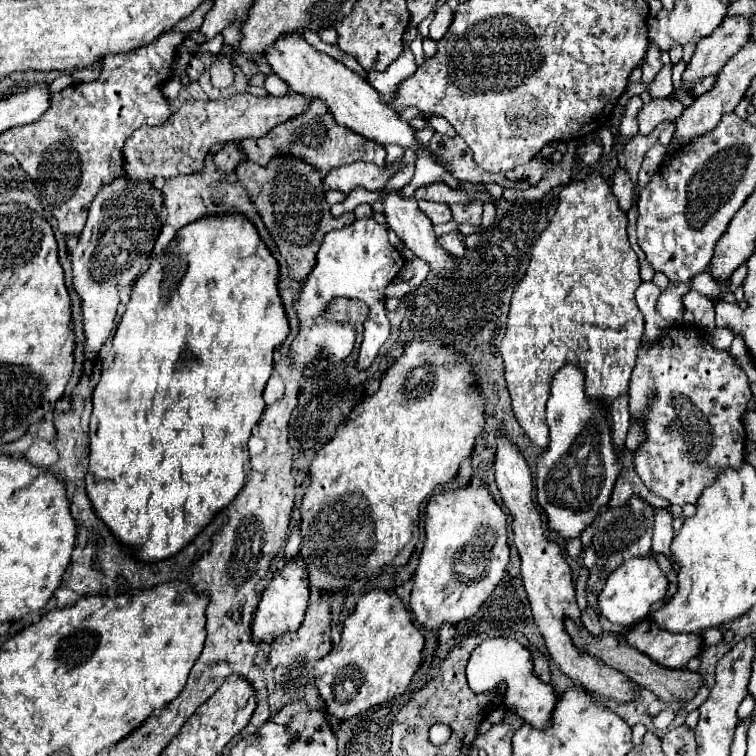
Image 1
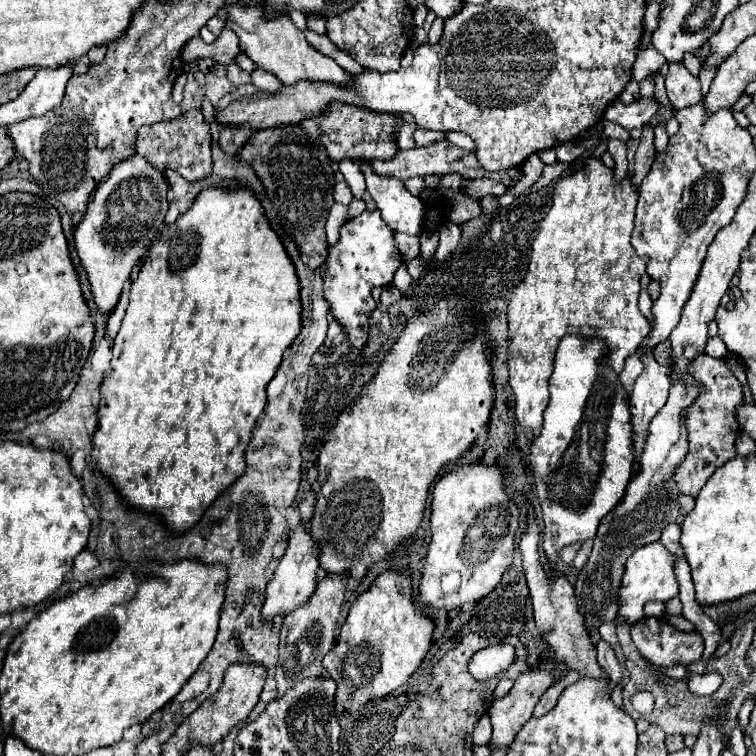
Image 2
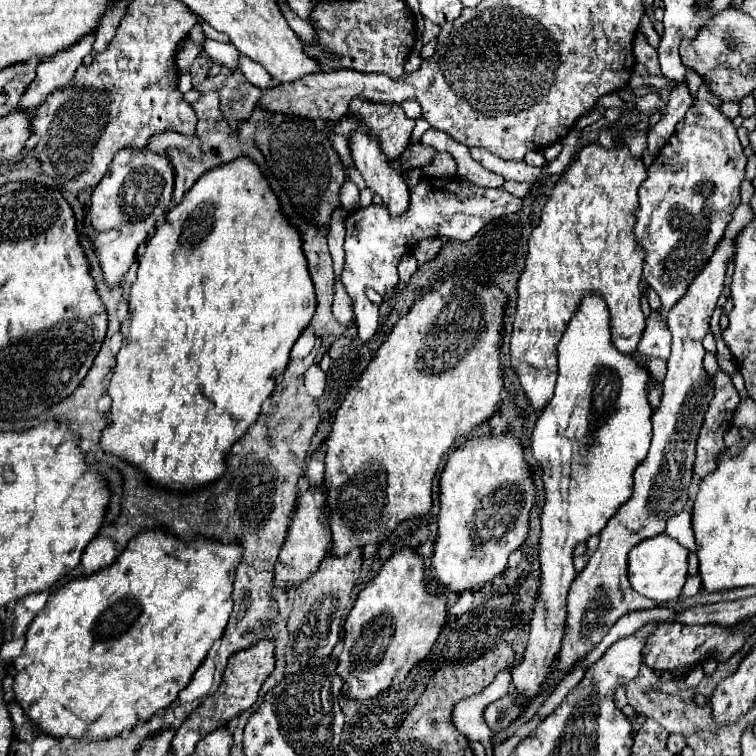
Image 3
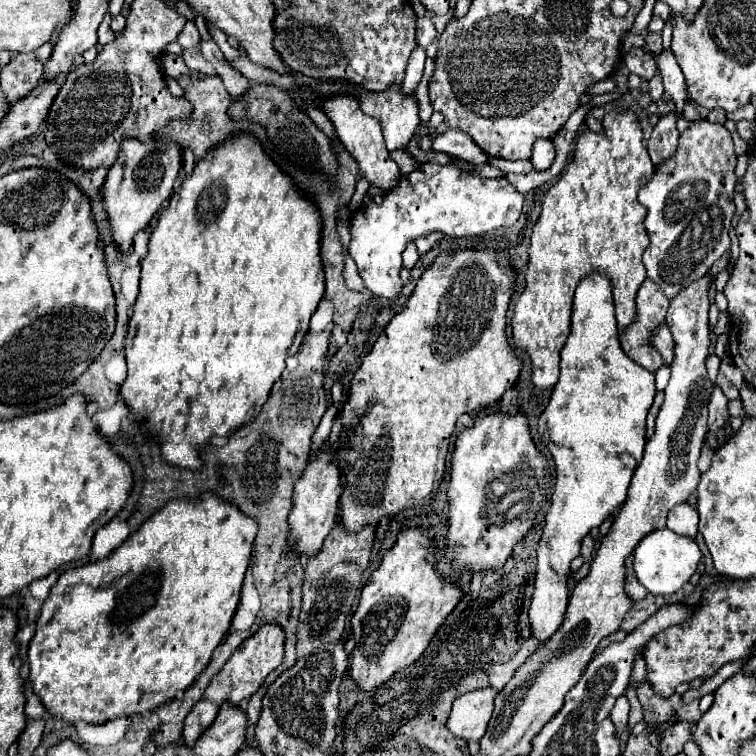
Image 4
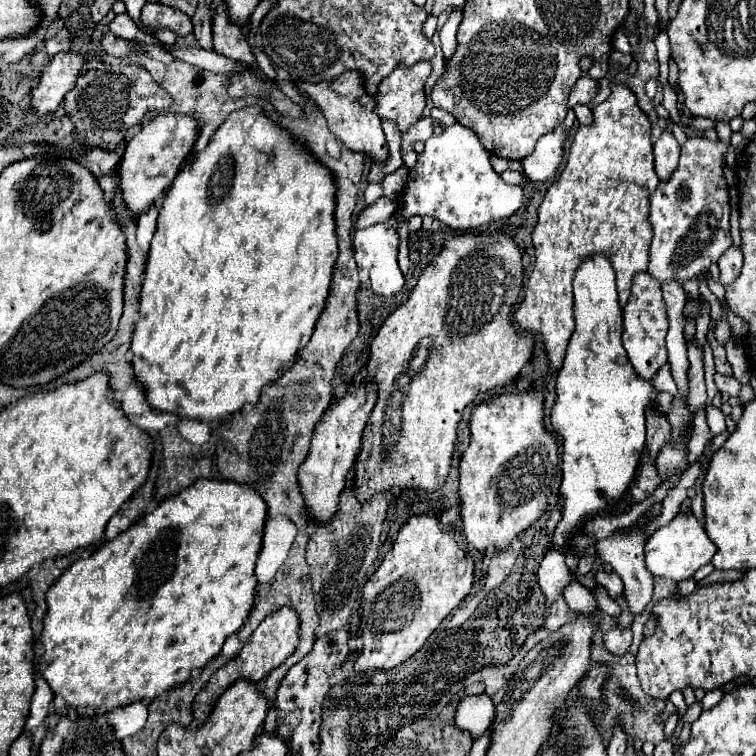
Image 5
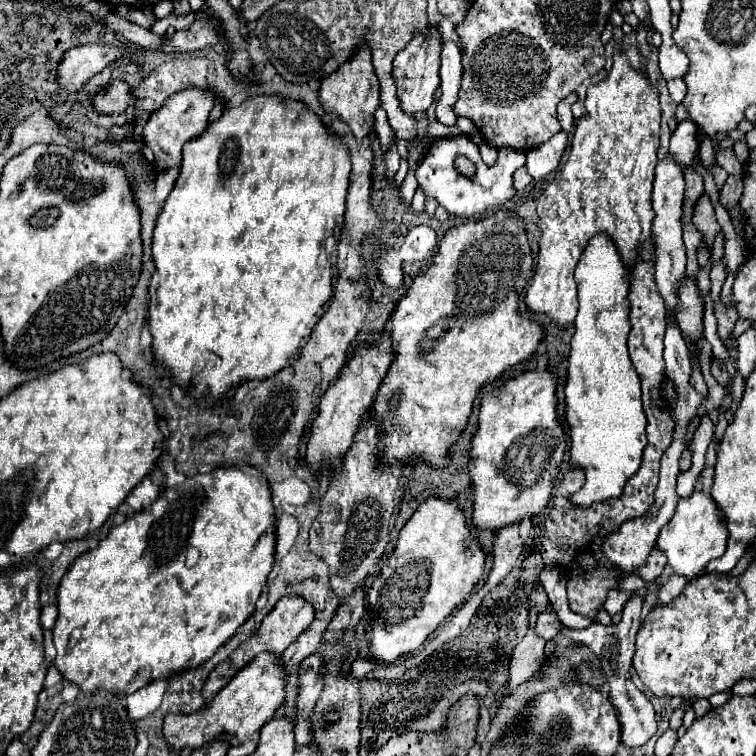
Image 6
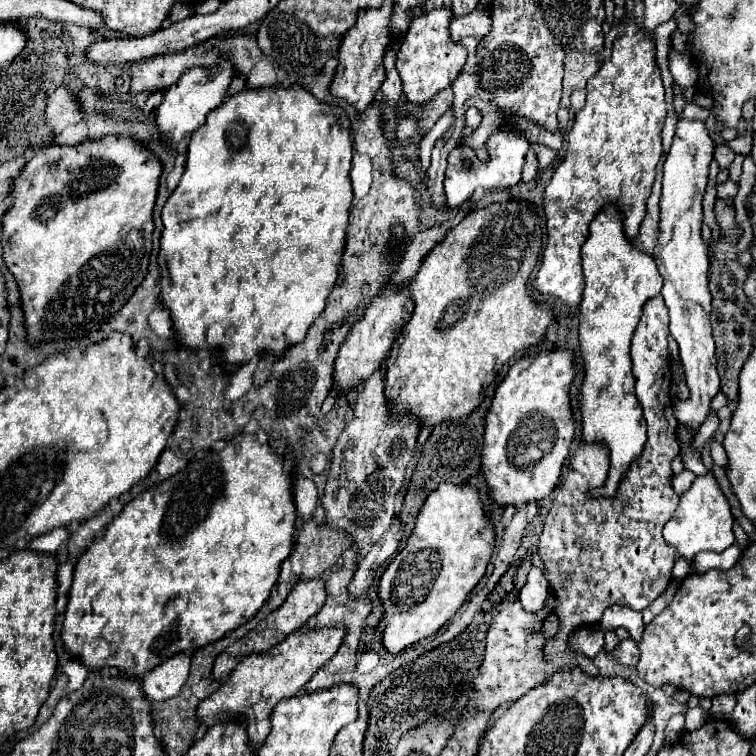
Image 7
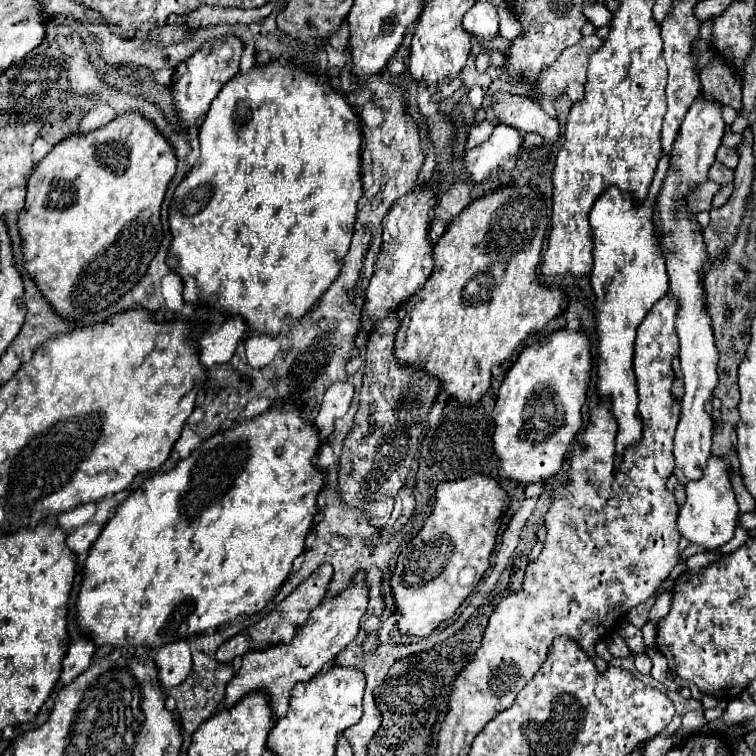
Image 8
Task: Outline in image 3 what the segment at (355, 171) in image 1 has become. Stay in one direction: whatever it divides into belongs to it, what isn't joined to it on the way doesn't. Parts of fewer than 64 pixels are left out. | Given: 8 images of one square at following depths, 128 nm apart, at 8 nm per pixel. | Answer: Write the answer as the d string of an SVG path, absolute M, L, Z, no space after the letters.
M412 144L412 146L408 146L408 150L406 150L400 158L392 160L392 166L394 166L396 170L400 170L400 172L406 172L406 170L420 168L420 166L428 164L434 154L436 154L436 150L430 148L430 146Z

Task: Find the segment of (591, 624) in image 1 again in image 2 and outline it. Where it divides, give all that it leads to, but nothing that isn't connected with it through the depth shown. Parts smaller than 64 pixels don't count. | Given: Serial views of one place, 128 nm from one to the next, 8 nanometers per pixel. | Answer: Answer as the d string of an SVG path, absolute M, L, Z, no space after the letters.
M600 640L598 646L596 646L596 650L598 650L598 664L600 664L600 668L604 672L608 672L612 688L620 686L620 682L622 682L622 666L620 666L620 662L618 662L612 646L606 644L604 640Z

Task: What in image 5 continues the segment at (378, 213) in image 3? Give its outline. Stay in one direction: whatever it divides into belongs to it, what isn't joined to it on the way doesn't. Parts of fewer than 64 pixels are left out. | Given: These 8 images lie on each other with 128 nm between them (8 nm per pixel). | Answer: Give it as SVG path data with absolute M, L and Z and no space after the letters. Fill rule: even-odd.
M462 124L444 128L438 136L426 140L424 152L418 156L416 166L408 174L404 194L404 218L430 214L452 230L476 230L482 224L508 218L522 206L522 188L506 184L492 168L490 156ZM394 216L386 224L374 224L370 228L358 230L354 234L354 258L356 264L364 270L368 270L372 290L385 297L391 297L404 287L404 275L398 268L396 256L398 256L398 234L396 234L396 220Z

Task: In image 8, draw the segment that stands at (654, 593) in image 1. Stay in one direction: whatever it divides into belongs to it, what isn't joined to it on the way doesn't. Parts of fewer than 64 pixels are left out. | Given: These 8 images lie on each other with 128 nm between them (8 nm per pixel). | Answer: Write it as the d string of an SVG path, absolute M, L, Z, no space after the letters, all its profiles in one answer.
M710 456L704 476L686 486L686 504L678 514L678 530L692 544L716 550L734 536L736 520L738 520L738 504L730 482L730 464L720 456Z

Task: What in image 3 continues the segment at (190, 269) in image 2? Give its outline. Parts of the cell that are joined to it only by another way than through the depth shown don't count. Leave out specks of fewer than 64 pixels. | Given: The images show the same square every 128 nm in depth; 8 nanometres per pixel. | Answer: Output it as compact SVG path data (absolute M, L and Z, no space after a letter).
M240 156L224 166L216 166L208 172L204 172L192 190L184 194L184 198L166 212L164 224L158 226L156 234L148 240L146 250L140 258L138 266L138 278L132 284L130 290L130 322L124 326L122 324L122 334L124 334L124 344L116 356L116 372L112 374L108 394L112 398L112 408L110 408L110 424L102 434L102 448L106 452L112 452L116 456L122 456L126 462L136 464L142 468L152 480L152 484L168 484L168 488L178 488L178 490L192 490L204 484L210 484L218 476L224 474L224 460L230 450L230 446L240 440L240 436L252 426L260 414L262 402L272 394L274 382L278 374L284 372L290 350L298 336L306 330L310 324L312 316L316 310L316 292L314 292L314 282L308 272L308 262L302 250L302 234L300 230L290 224L290 220L284 216L282 206L268 186L264 174L260 168L250 160L248 156Z

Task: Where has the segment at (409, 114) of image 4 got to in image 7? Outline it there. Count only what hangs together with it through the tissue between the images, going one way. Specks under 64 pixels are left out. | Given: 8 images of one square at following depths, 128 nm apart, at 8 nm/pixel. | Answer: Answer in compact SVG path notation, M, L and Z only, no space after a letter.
M448 6L424 12L420 18L416 18L410 24L410 28L402 40L396 68L402 78L404 96L412 104L430 102L440 90L452 86L452 82L458 78L458 74L462 72L462 68L466 64L468 50L460 42L454 42L450 38L450 30L448 30L450 20L452 20L452 10Z

